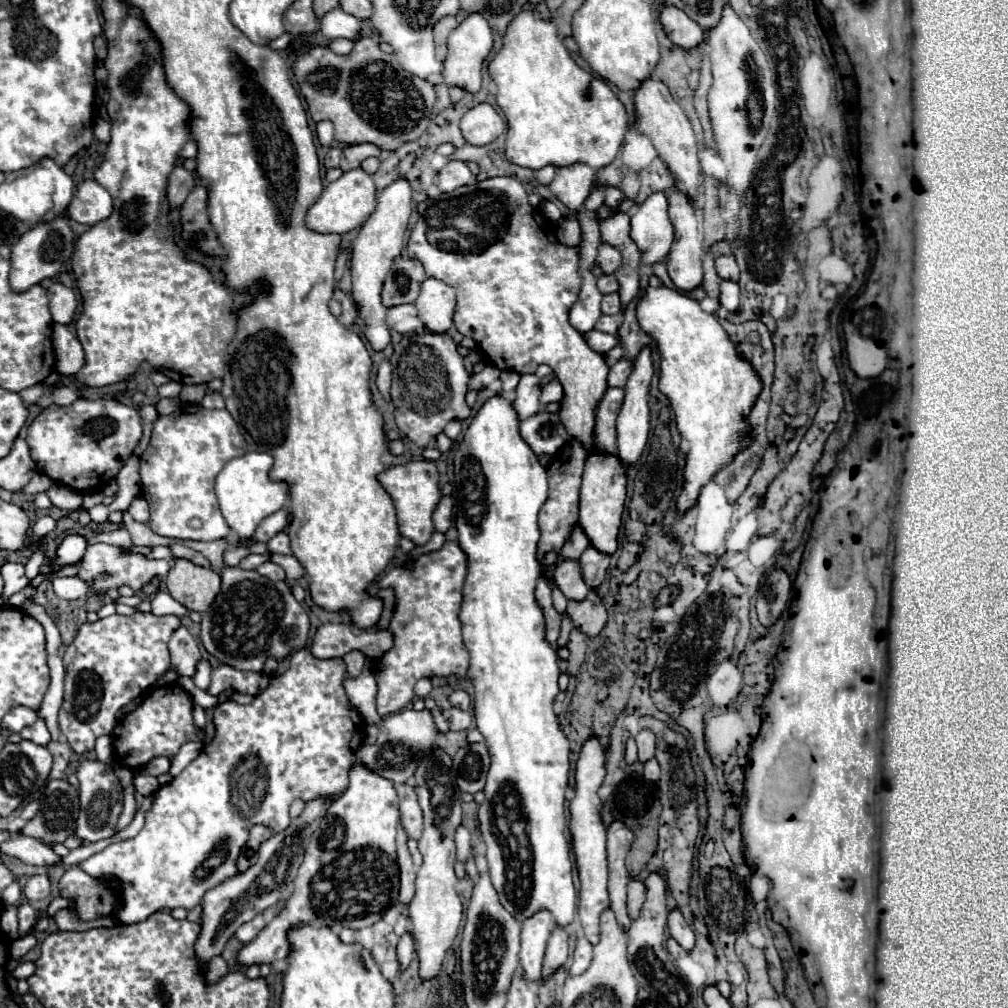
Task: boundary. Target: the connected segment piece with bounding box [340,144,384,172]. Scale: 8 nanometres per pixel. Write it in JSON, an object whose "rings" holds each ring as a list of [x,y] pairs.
{"rings":[[[356,144],[356,146],[346,146],[342,150],[342,160],[340,160],[340,168],[346,172],[346,170],[352,170],[352,168],[358,168],[360,162],[368,156],[376,156],[376,158],[382,158],[384,156],[384,150],[376,144]]]}

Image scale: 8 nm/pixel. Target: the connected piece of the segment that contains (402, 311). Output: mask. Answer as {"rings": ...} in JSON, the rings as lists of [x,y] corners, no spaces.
{"rings":[[[400,304],[400,306],[388,308],[386,324],[400,334],[412,334],[422,326],[418,316],[416,316],[416,306],[414,304]]]}

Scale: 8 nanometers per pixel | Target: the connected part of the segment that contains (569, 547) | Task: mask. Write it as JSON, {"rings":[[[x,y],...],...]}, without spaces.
{"rings":[[[574,524],[570,536],[566,538],[566,542],[564,542],[564,546],[562,546],[562,556],[564,556],[564,558],[578,560],[580,554],[586,550],[588,544],[590,544],[590,540],[588,540],[588,536],[584,534],[582,526],[580,526],[580,524]]]}

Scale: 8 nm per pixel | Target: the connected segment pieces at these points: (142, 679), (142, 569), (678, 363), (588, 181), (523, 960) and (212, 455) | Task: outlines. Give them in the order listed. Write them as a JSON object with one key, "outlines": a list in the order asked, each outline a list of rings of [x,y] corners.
{"outlines":[[[[134,612],[132,616],[112,614],[94,624],[82,624],[78,636],[64,652],[64,702],[60,706],[60,730],[74,752],[94,750],[98,736],[110,736],[118,710],[146,692],[154,680],[170,668],[168,640],[178,628],[178,616],[154,616]]],[[[98,542],[98,544],[88,546],[88,552],[80,562],[76,578],[84,580],[84,582],[88,582],[92,586],[90,594],[102,596],[110,588],[120,588],[120,586],[130,586],[134,592],[140,592],[154,576],[166,576],[168,570],[170,570],[168,560],[152,560],[152,558],[146,558],[144,554],[128,552],[122,546],[112,546],[112,544]]],[[[664,286],[648,288],[638,302],[636,316],[640,328],[658,344],[662,356],[658,388],[670,400],[682,440],[690,442],[684,486],[676,500],[678,512],[684,514],[696,504],[700,490],[714,474],[752,444],[748,414],[762,392],[762,380],[752,364],[740,356],[718,318],[704,312],[690,296]]],[[[572,164],[570,168],[558,168],[554,182],[548,186],[552,194],[570,210],[576,210],[592,192],[594,170],[586,164]]],[[[538,912],[524,922],[522,928],[522,950],[520,950],[520,968],[522,978],[528,982],[538,982],[540,968],[546,952],[546,942],[554,930],[554,920],[550,920],[548,912]]],[[[182,404],[176,412],[168,416],[158,416],[152,428],[152,438],[144,454],[140,456],[140,476],[142,476],[142,496],[148,500],[150,506],[150,528],[168,538],[178,540],[220,540],[226,538],[230,526],[220,514],[218,500],[214,494],[214,478],[224,468],[224,464],[236,456],[248,452],[248,444],[234,422],[232,414],[222,410],[208,410],[198,404]]]]}

